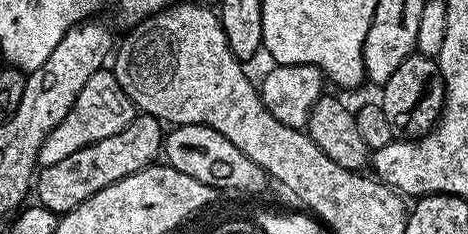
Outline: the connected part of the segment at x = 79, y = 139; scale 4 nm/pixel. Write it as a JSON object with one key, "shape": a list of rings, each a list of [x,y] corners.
{"shape":[[[113,69],[97,70],[88,80],[88,84],[80,88],[80,96],[76,96],[76,104],[72,104],[68,116],[64,116],[64,120],[60,120],[60,124],[56,124],[56,128],[48,132],[38,153],[38,166],[56,164],[59,160],[72,156],[72,152],[80,152],[80,148],[96,144],[96,140],[104,140],[104,136],[116,136],[116,132],[128,128],[135,113],[135,104],[126,95],[124,88],[120,88]]]}

